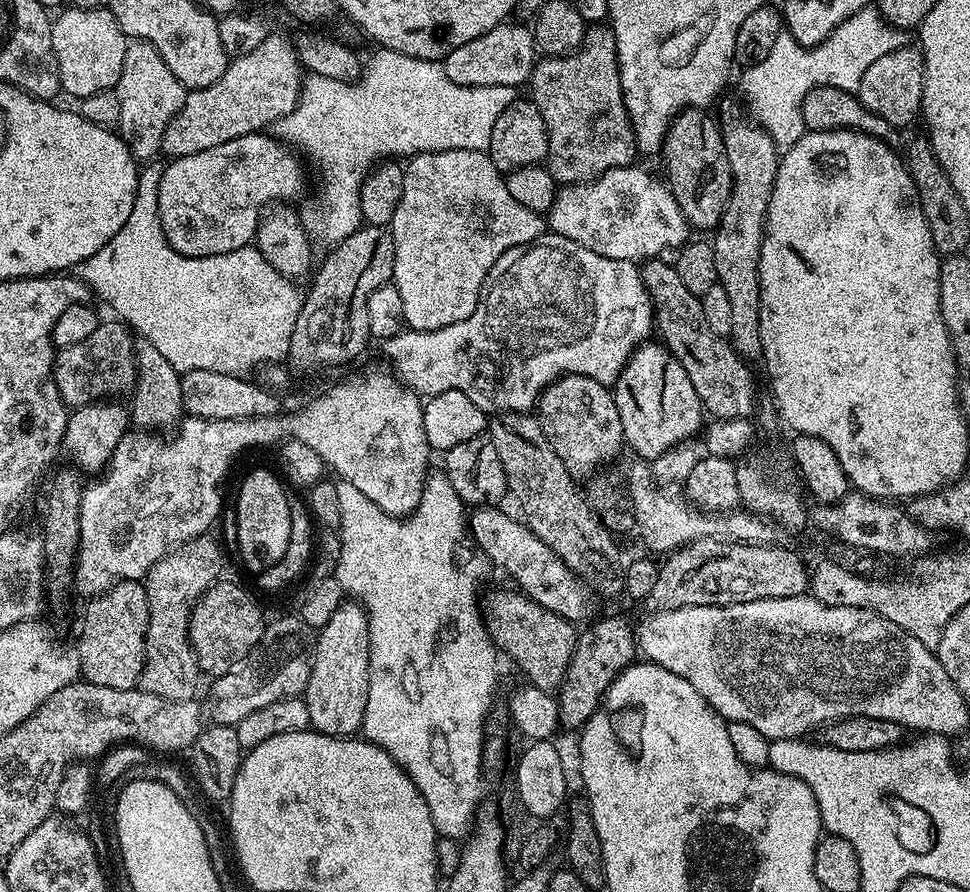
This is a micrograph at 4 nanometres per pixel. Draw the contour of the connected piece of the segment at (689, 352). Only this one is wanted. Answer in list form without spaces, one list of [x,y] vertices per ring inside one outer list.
[[[664,258],[643,261],[640,277],[652,303],[655,331],[658,336],[660,332],[659,339],[663,347],[674,358],[678,358],[678,362],[682,362],[682,370],[686,370],[686,375],[690,377],[705,413],[712,420],[742,420],[751,417],[756,411],[758,399],[758,391],[756,392],[756,386],[752,382],[752,372],[748,369],[751,367],[743,356],[736,353],[725,337],[710,330],[710,325],[702,314],[700,297],[686,290],[682,278],[678,278],[675,263],[668,261],[667,264]]]

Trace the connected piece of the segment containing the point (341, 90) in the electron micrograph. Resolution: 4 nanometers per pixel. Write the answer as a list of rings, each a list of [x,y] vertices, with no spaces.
[[[376,50],[372,61],[369,64],[367,61],[360,76],[351,82],[315,74],[305,75],[294,110],[276,121],[274,135],[303,154],[306,160],[308,155],[309,162],[320,175],[316,197],[300,212],[300,220],[309,237],[316,242],[321,240],[327,246],[335,246],[362,227],[360,191],[378,162],[389,158],[411,158],[419,152],[463,148],[487,152],[490,130],[494,130],[498,114],[502,114],[502,110],[506,110],[506,106],[513,104],[517,98],[517,89],[510,86],[458,86],[458,82],[450,82],[450,78],[446,78],[443,63],[410,58],[401,52],[387,50]]]

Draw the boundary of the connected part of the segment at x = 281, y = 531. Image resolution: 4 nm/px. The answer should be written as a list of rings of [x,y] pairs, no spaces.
[[[256,468],[240,484],[240,493],[236,496],[236,540],[240,543],[240,556],[252,574],[266,570],[286,554],[286,545],[290,543],[290,506],[288,492],[283,479],[275,471],[267,472]]]

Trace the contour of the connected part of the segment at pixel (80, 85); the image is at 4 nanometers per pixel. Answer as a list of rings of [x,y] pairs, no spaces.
[[[65,7],[52,21],[54,58],[58,62],[60,86],[65,93],[83,98],[115,89],[122,74],[122,62],[126,62],[126,50],[130,43],[112,9]]]

